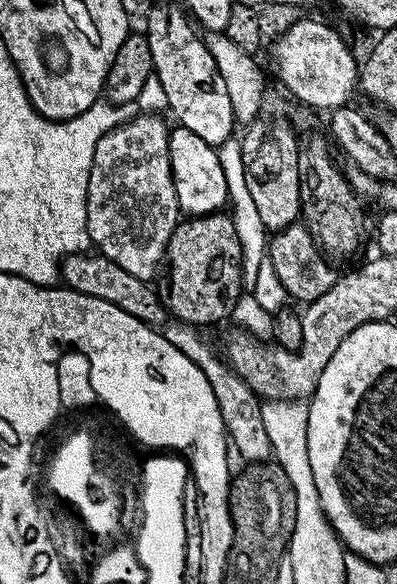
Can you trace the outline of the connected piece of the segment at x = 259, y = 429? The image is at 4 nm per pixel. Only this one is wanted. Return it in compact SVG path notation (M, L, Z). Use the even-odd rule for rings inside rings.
M177 320L168 321L161 330L162 336L167 338L176 349L203 370L204 377L207 378L212 393L215 394L226 435L229 437L234 451L236 453L238 451L245 460L243 462L247 464L268 461L272 455L272 448L270 438L267 437L266 427L263 424L260 397L239 378L237 372L234 372L222 357L221 359L217 358L195 332L198 331L195 331L190 325Z

